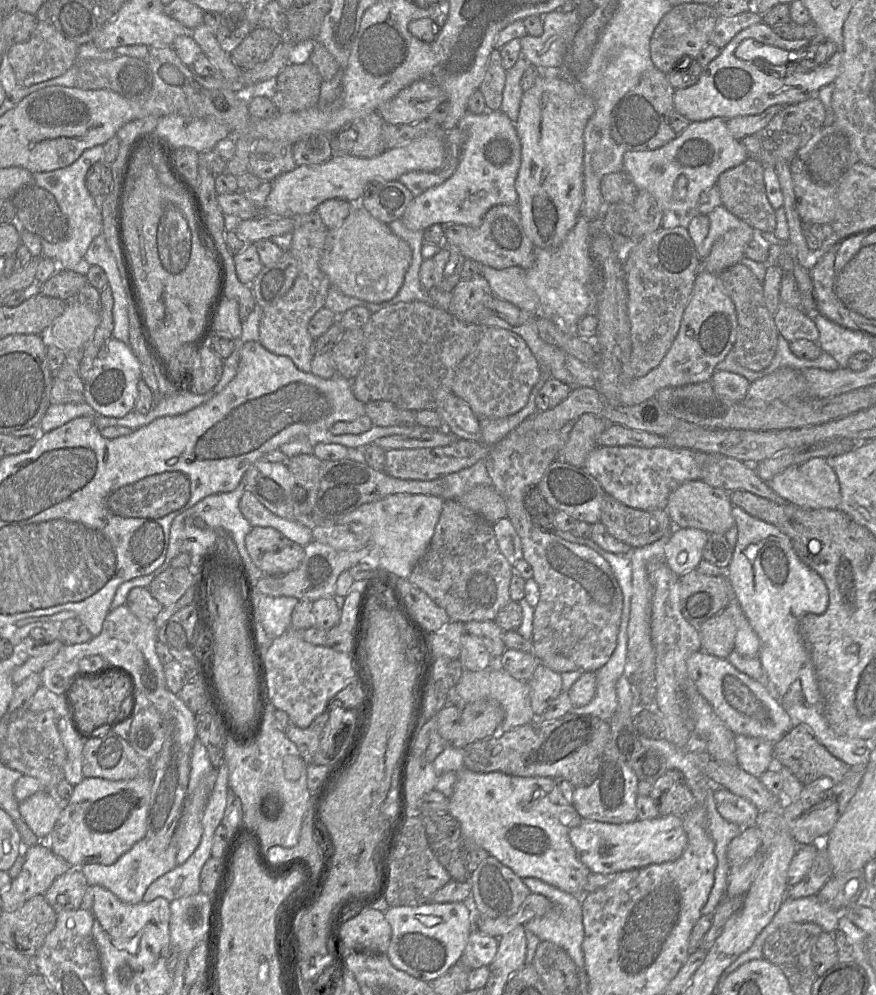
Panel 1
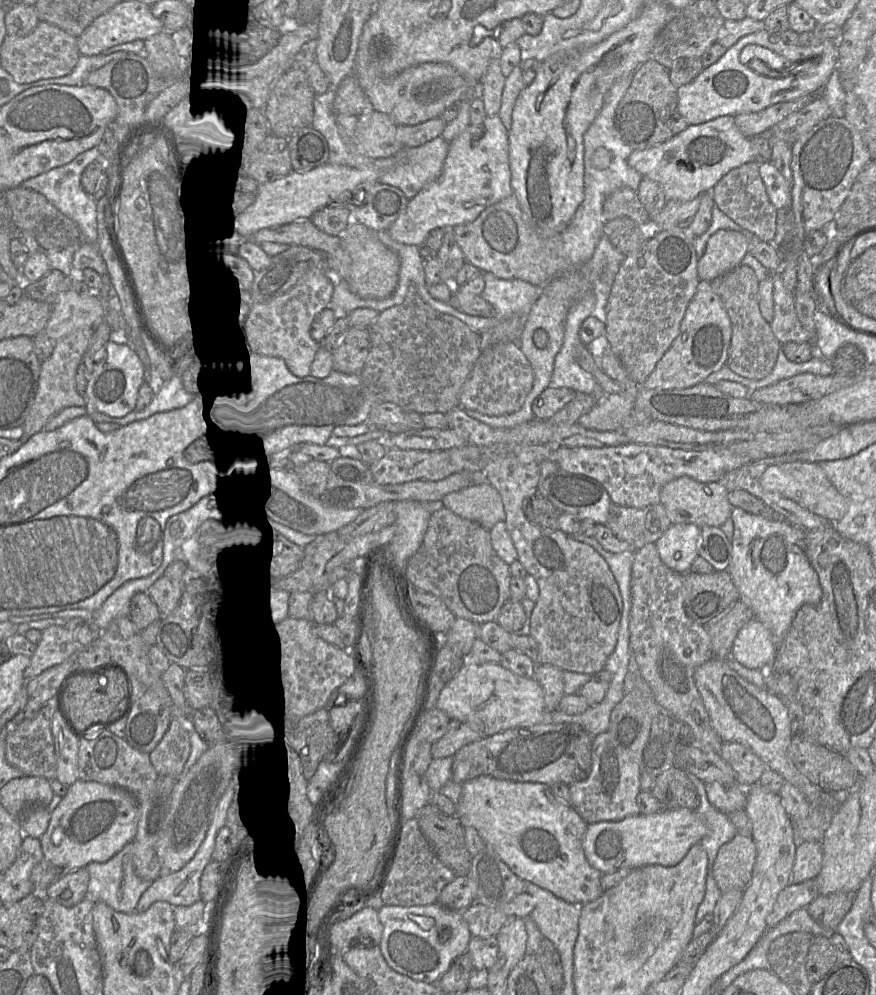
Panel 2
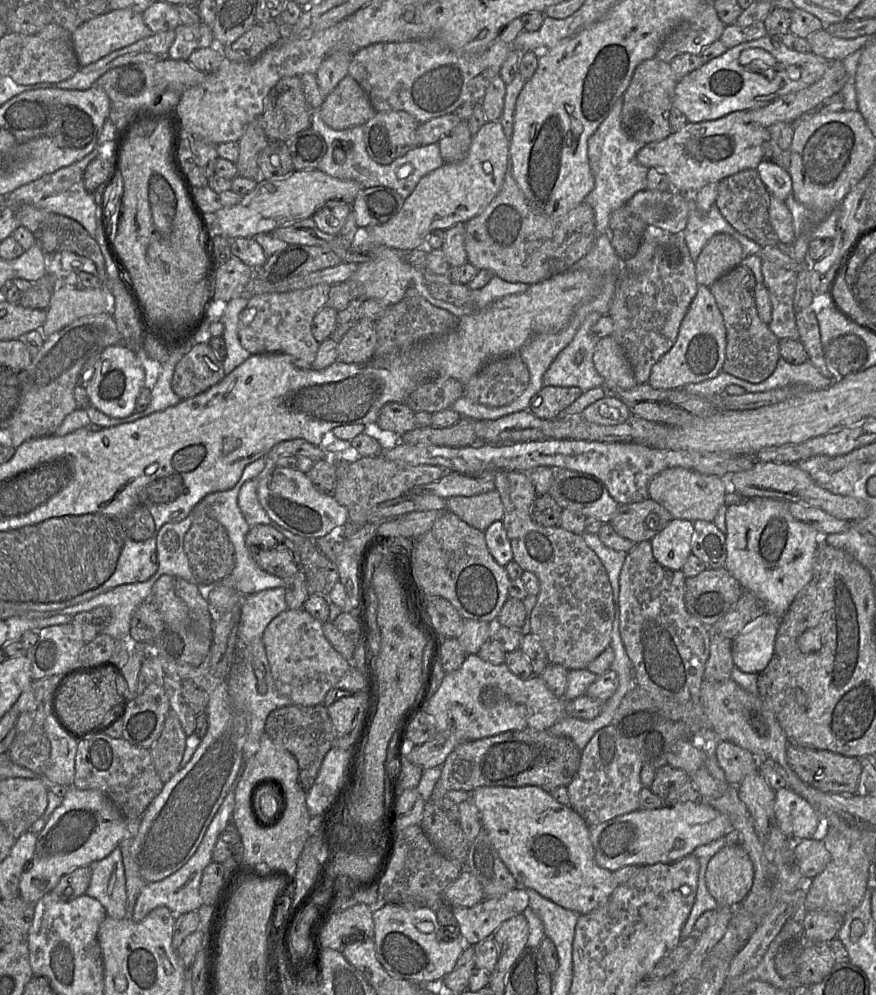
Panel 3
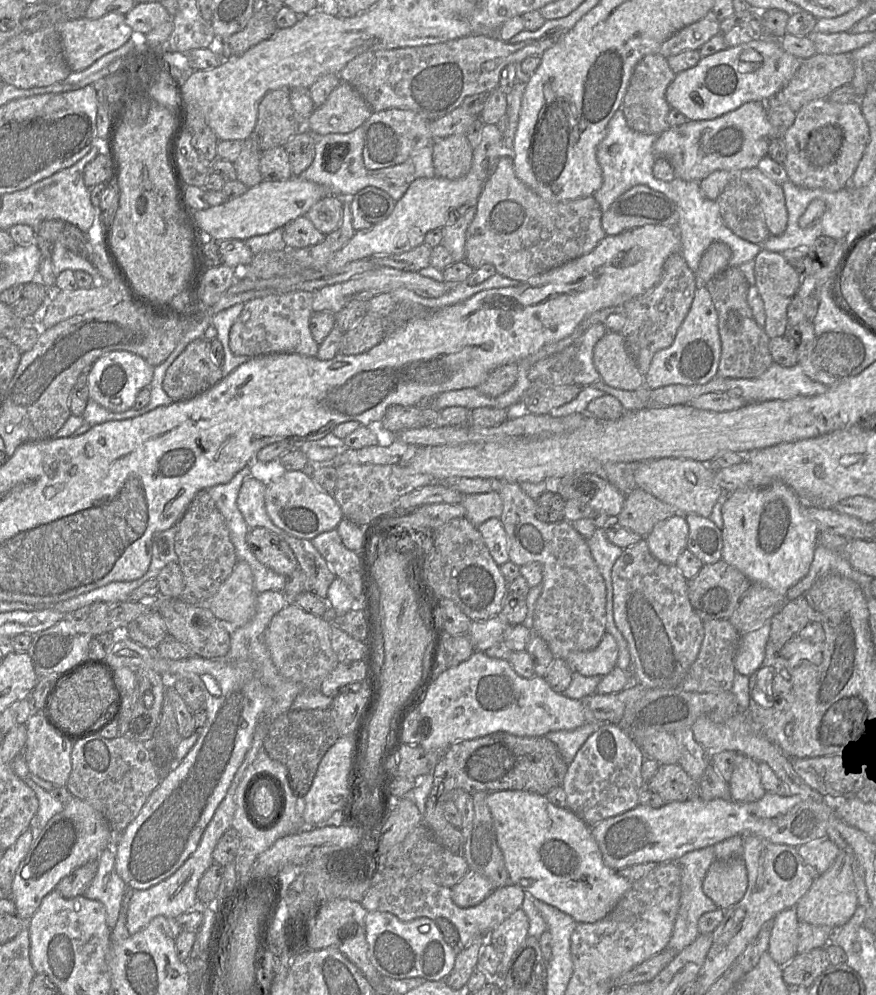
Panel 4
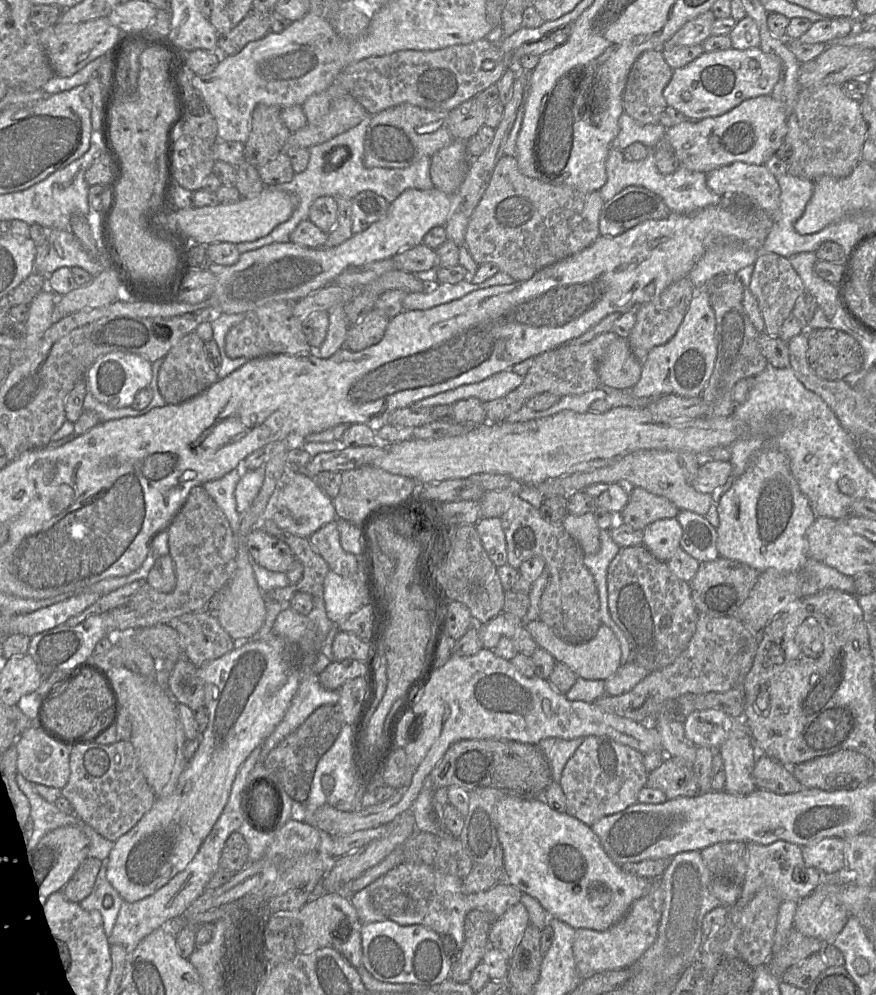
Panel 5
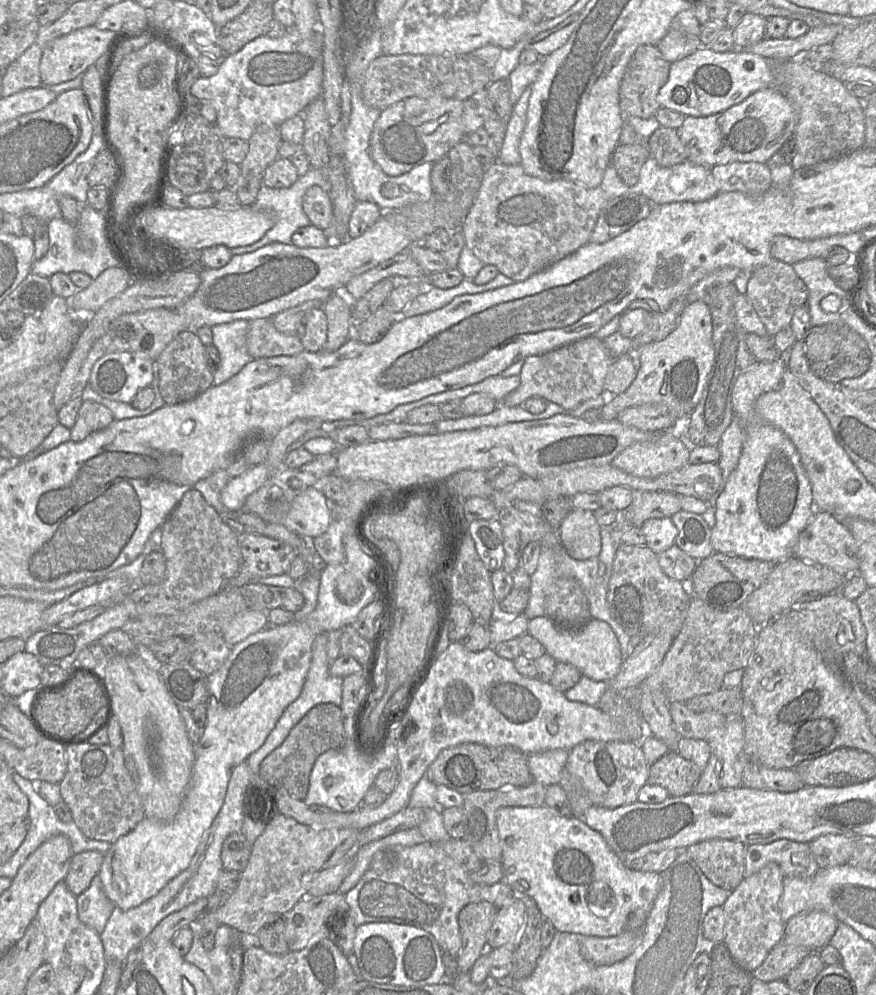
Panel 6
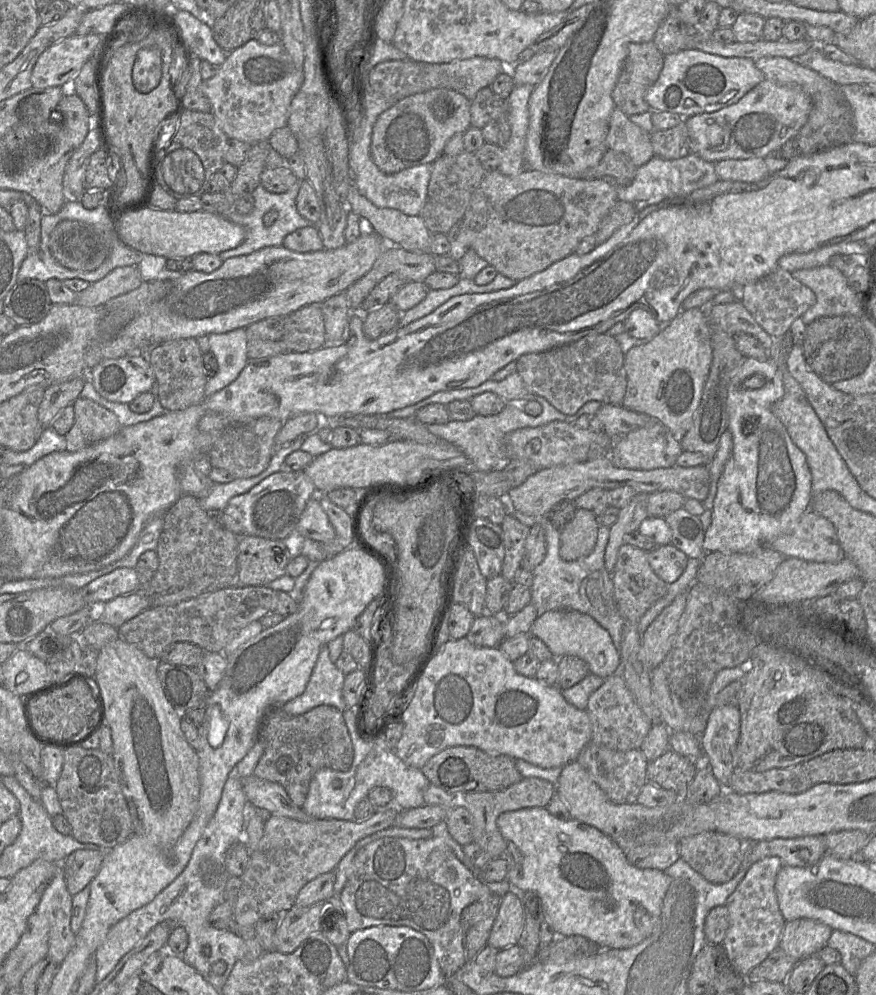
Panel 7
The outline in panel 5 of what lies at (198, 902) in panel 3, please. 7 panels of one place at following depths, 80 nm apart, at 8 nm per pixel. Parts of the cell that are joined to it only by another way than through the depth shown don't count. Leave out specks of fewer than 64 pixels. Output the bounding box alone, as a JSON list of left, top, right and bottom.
[108,766,250,950]

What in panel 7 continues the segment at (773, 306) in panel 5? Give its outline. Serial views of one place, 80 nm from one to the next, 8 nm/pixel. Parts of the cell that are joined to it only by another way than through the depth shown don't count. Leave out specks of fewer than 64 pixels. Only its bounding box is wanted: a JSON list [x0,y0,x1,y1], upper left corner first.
[739,267,816,337]

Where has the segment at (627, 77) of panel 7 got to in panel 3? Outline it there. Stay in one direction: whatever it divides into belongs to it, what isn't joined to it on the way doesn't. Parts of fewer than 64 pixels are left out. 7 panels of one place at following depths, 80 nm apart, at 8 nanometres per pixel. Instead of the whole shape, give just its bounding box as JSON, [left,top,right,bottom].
[621,57,677,145]

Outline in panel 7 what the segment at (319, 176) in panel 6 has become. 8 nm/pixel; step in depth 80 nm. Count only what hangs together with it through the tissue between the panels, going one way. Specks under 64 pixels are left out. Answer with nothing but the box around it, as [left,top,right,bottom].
[218,180,314,262]

